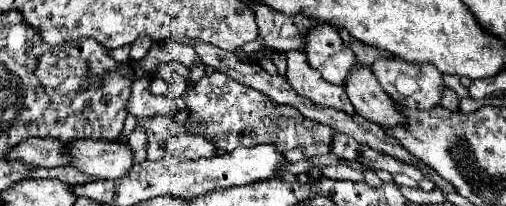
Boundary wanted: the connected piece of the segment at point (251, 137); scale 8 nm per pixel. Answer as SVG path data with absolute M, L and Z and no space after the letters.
M224 72L206 74L184 92L184 102L188 112L184 126L188 134L200 134L206 140L212 140L212 144L224 152L232 152L238 146L256 144L274 144L280 154L286 154L292 148L302 148L304 158L324 156L330 152L330 142L334 136L332 128L304 118L288 104L276 104L260 90L240 84L230 76L224 76Z

